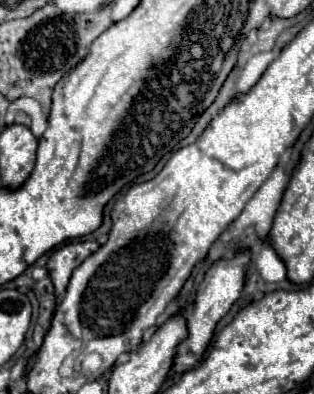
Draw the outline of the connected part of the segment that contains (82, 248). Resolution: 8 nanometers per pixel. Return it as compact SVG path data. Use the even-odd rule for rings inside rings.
M76 241L76 243L66 243L66 245L58 247L58 249L50 255L46 269L48 269L48 275L50 275L52 283L54 283L54 293L56 293L56 297L66 291L72 271L74 271L88 255L92 255L96 249L98 249L98 243L96 243L96 241Z

